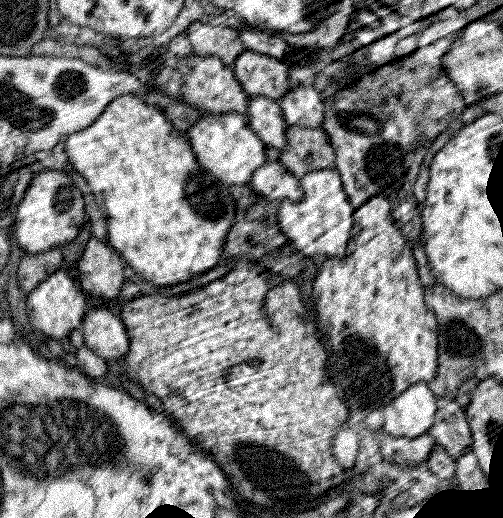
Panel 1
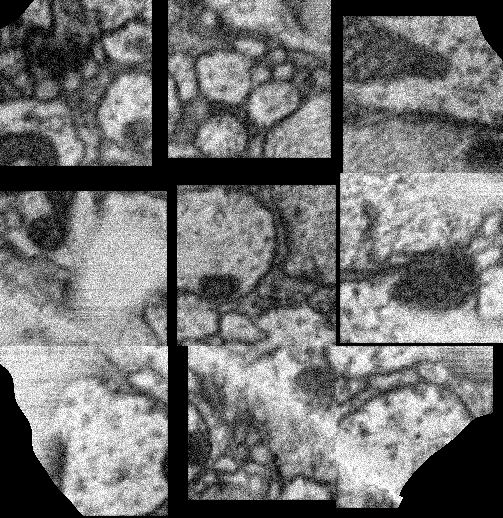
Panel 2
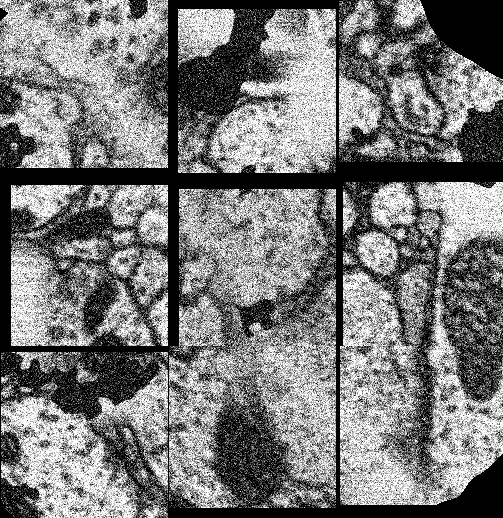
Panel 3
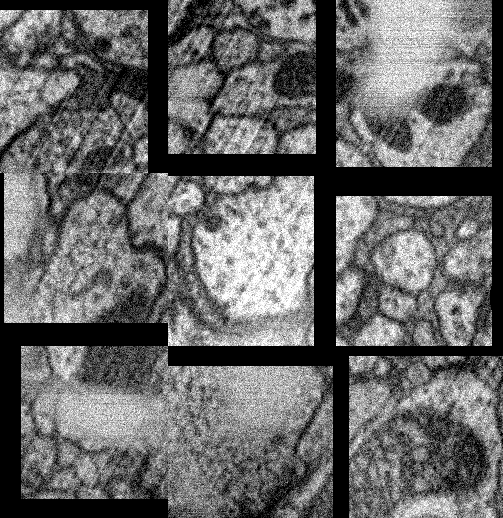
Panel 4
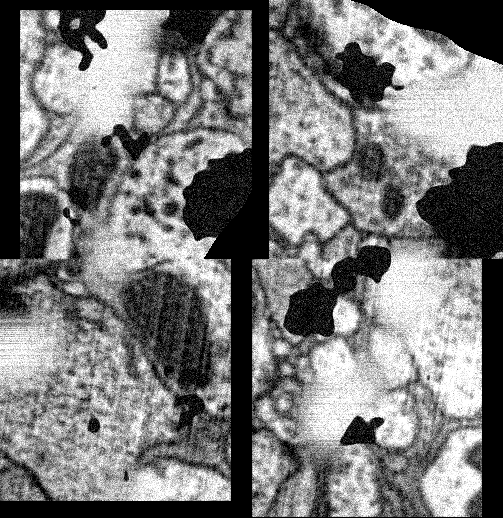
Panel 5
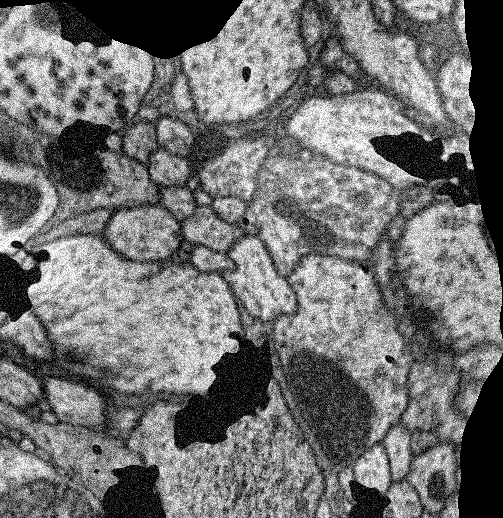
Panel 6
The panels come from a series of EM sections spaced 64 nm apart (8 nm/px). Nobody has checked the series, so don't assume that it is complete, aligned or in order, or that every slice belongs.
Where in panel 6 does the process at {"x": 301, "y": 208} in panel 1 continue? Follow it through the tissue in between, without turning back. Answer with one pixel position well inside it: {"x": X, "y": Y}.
{"x": 261, "y": 291}

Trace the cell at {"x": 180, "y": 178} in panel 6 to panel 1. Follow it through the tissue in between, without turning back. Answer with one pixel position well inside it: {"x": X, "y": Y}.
{"x": 258, "y": 74}

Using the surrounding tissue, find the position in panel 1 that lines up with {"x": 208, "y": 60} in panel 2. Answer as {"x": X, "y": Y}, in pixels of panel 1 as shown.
{"x": 35, "y": 297}

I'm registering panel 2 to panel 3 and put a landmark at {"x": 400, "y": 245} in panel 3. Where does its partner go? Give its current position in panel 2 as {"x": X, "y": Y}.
{"x": 265, "y": 78}

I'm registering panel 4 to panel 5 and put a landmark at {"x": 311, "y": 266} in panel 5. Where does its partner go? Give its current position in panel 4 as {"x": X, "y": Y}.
{"x": 317, "y": 397}

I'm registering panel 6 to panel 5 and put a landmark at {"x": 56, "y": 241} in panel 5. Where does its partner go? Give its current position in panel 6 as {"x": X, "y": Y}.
{"x": 9, "y": 173}

